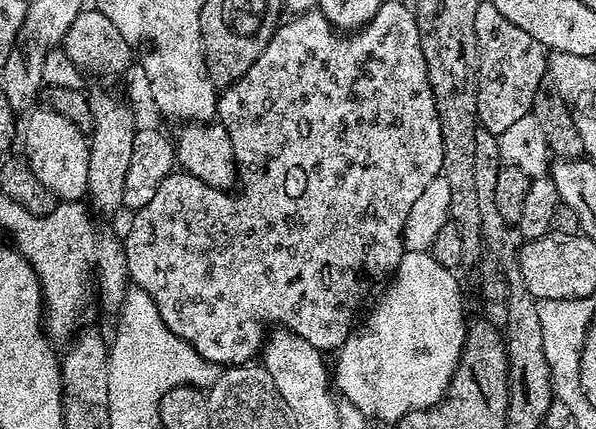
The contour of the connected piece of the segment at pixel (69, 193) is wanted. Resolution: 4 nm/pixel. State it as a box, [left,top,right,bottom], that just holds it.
[24,108,90,202]

